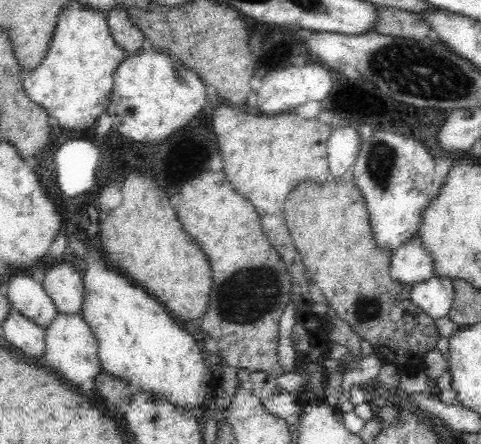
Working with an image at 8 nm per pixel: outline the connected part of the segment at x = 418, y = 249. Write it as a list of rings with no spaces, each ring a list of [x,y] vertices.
[[[419,238],[408,241],[391,254],[390,273],[394,281],[405,286],[424,283],[434,276],[433,260]]]

